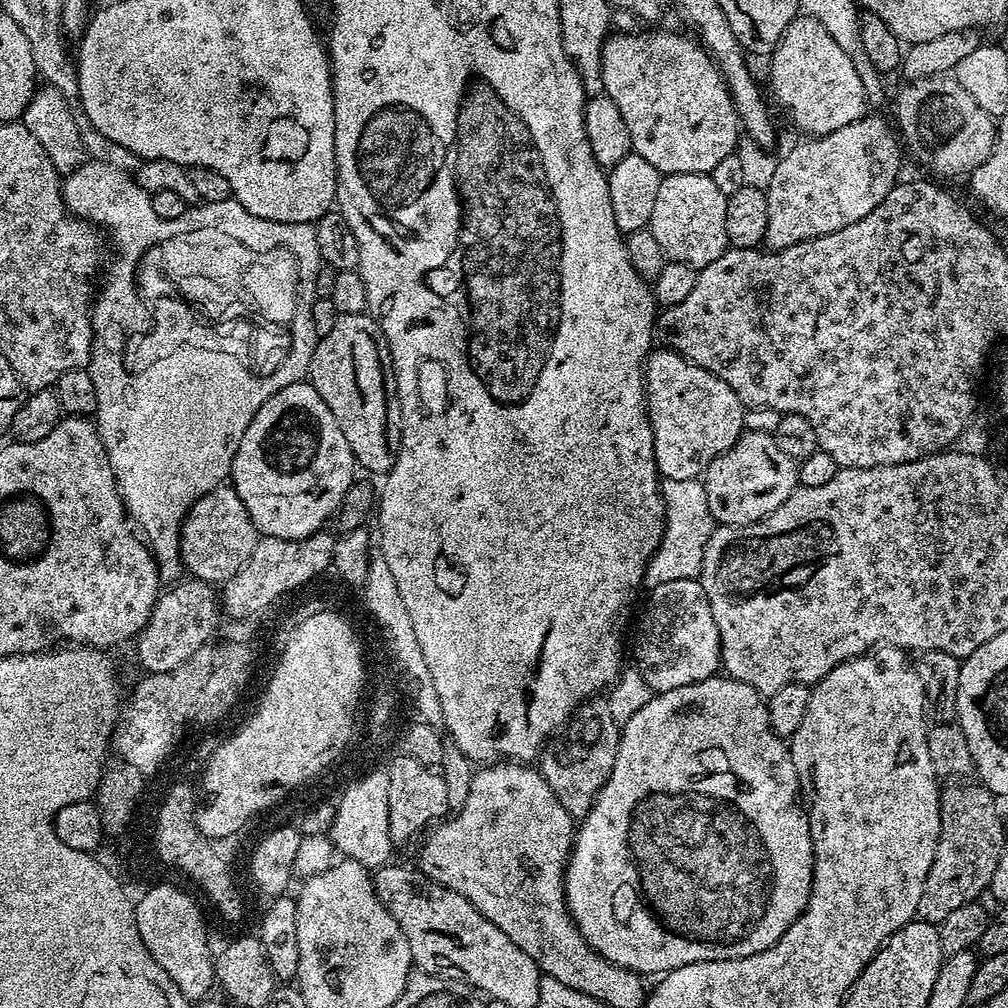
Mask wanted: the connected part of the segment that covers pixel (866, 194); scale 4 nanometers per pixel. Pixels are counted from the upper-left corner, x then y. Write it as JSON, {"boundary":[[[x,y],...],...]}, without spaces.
{"boundary":[[[865,114],[850,126],[831,132],[829,136],[805,139],[808,140],[805,144],[794,145],[784,157],[777,159],[774,178],[767,188],[770,222],[766,224],[764,244],[771,251],[777,252],[819,236],[834,234],[866,218],[866,214],[870,214],[870,210],[874,210],[874,206],[878,206],[884,201],[886,194],[890,194],[890,190],[898,182],[899,176],[896,175],[900,172],[902,144],[893,125],[888,125],[878,115],[880,114]]]}

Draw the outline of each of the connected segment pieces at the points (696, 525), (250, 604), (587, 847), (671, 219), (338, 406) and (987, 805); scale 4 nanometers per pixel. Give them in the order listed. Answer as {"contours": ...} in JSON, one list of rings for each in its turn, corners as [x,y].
{"contours":[[[[699,479],[664,480],[660,485],[660,497],[664,500],[664,530],[655,552],[644,565],[642,584],[648,590],[662,582],[699,577],[704,547],[714,531],[710,502],[706,502],[706,490]]],[[[328,530],[315,532],[305,540],[257,539],[254,554],[240,567],[237,576],[231,576],[222,588],[222,608],[232,618],[251,618],[256,608],[268,603],[278,592],[305,581],[312,571],[325,569],[332,563],[336,536]]],[[[722,674],[722,700],[714,700],[714,712],[690,712],[678,720],[652,712],[650,702],[646,702],[642,710],[622,725],[612,772],[574,832],[572,850],[564,870],[564,901],[568,903],[568,913],[576,929],[597,956],[629,972],[641,974],[663,974],[707,960],[746,958],[774,946],[774,942],[778,942],[802,914],[812,889],[812,831],[799,792],[800,779],[794,770],[789,745],[774,734],[768,721],[765,697],[750,685]]],[[[673,172],[665,175],[658,186],[654,214],[648,227],[668,260],[677,260],[697,270],[714,262],[729,247],[726,234],[728,197],[714,186],[711,175],[702,172]]],[[[346,313],[337,315],[330,334],[319,337],[316,341],[314,358],[310,358],[307,379],[318,390],[322,402],[330,406],[330,414],[338,422],[346,442],[350,442],[352,456],[357,465],[368,472],[387,474],[392,471],[400,453],[400,399],[396,393],[396,367],[392,364],[392,351],[388,339],[376,317],[371,314]]],[[[952,782],[940,793],[940,833],[934,850],[934,862],[930,862],[930,874],[926,874],[926,882],[922,886],[922,898],[918,898],[917,917],[928,924],[939,926],[948,914],[958,910],[958,906],[966,906],[977,899],[979,892],[989,891],[994,870],[998,866],[998,858],[1006,846],[1004,840],[1004,824],[1000,821],[1000,812],[996,809],[997,797],[983,783]]]]}

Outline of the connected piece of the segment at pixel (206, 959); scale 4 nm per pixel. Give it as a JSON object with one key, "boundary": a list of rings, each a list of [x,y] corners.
{"boundary":[[[160,884],[147,889],[145,896],[135,901],[136,925],[138,934],[150,950],[154,962],[166,970],[170,982],[189,1002],[207,997],[214,988],[216,965],[214,948],[208,945],[208,932],[204,929],[204,920],[200,917],[200,908],[187,896],[187,891],[174,892],[170,886]]]}

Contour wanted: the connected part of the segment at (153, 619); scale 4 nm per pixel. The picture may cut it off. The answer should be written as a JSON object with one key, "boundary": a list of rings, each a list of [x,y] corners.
{"boundary":[[[184,578],[169,588],[172,588],[169,592],[167,589],[157,596],[150,618],[135,641],[136,656],[144,667],[143,671],[148,674],[169,672],[174,670],[174,666],[182,666],[182,662],[186,662],[194,650],[213,639],[212,631],[222,617],[217,589],[206,581]]]}

